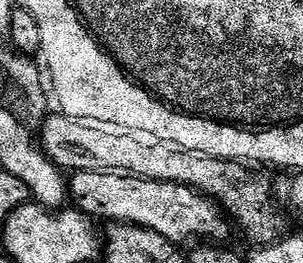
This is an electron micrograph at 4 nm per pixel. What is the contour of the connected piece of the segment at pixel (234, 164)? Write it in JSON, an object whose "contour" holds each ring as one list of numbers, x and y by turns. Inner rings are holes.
{"contour":[[53,112,41,123,39,131,39,145,45,155,60,166,62,171,76,172,107,172,112,170,115,174,130,174,136,178,146,178,156,182,177,182,180,186,189,186,212,198,226,215,245,233,249,242,254,242,254,247,267,247,279,242,286,237,285,218,277,211,273,203,273,186,265,174,256,174,256,169,242,164,237,160,228,158,212,158,194,150,184,150,181,146,171,144,167,140,159,140,159,136,151,136,151,132,135,132,124,130,118,126,107,126,100,122,87,122,84,118,73,118,70,114]]}

